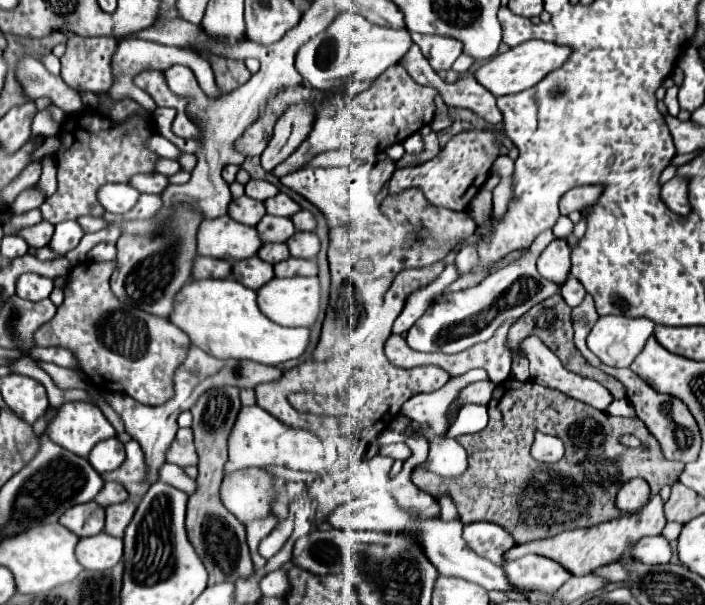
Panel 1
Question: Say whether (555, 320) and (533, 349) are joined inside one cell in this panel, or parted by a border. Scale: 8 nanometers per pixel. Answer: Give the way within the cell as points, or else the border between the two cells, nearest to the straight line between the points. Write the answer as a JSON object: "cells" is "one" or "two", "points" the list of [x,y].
{"cells":"two","points":[[529,362],[529,359],[522,355],[520,348],[521,344],[532,335],[539,337],[539,340],[557,354],[560,360]]}

